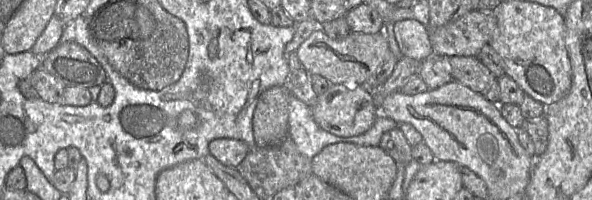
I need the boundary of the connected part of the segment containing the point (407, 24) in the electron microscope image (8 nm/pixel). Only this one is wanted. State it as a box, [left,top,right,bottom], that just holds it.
[393,19,433,61]

